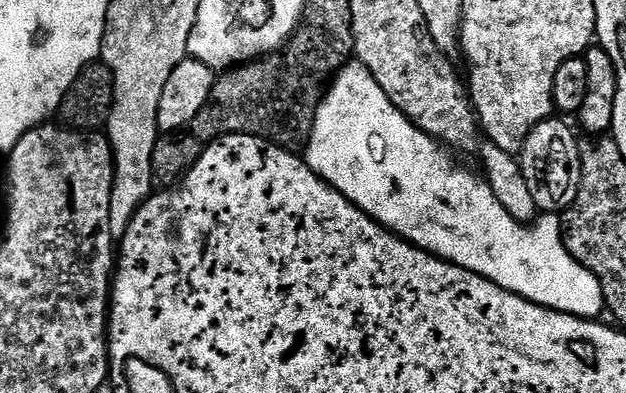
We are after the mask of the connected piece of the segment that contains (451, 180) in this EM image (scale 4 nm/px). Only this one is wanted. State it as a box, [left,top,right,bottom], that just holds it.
[303,60,605,320]

